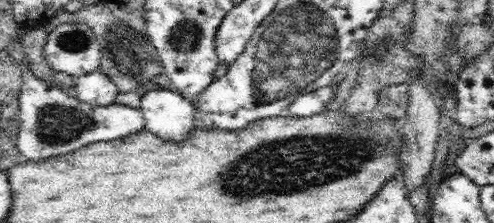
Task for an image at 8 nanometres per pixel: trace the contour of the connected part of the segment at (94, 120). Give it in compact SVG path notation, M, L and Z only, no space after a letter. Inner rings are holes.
M27 64L21 67L23 82L19 93L19 121L16 148L26 159L40 161L52 155L68 154L96 142L112 142L115 139L137 134L145 127L140 108L112 103L108 107L89 105L73 93L54 87L30 71Z

